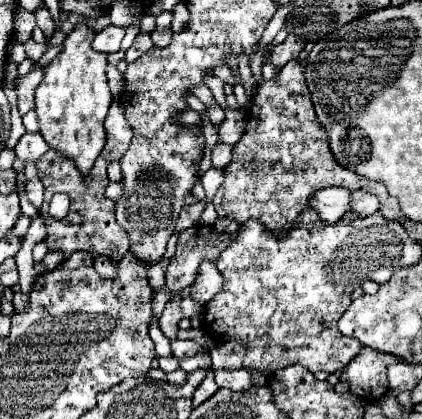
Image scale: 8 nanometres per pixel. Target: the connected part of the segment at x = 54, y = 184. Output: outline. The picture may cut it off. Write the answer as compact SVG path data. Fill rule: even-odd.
M48 150L46 156L38 162L38 176L44 184L44 204L40 208L40 214L48 228L46 244L50 250L62 250L66 256L70 256L76 250L84 250L90 254L104 254L109 258L119 261L130 250L130 240L126 230L122 230L114 218L114 202L104 196L108 178L102 178L102 170L92 170L88 176L82 176L78 168L74 168L74 162L58 156L54 150ZM56 192L64 192L70 196L70 210L66 218L56 220L48 214L50 198Z

